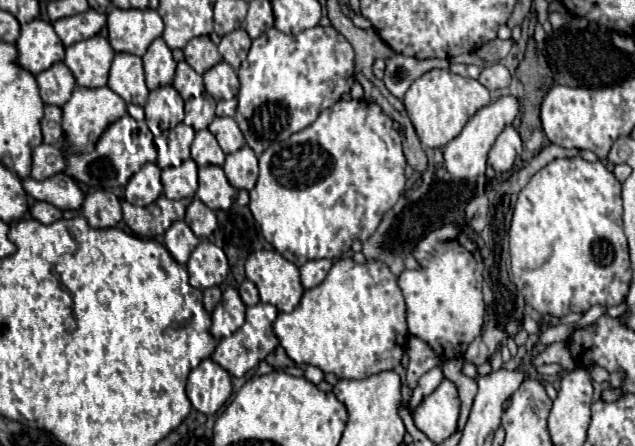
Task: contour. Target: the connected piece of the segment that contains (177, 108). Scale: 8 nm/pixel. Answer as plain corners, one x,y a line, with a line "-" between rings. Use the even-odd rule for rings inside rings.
164,86
152,90
148,96
146,108
146,124
154,136
162,134
170,126
182,122
185,116
185,102
172,86

